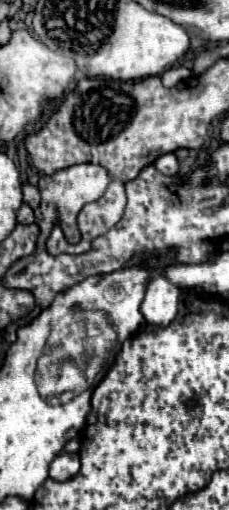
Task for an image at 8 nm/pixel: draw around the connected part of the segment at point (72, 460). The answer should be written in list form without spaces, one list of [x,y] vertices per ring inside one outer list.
[[[60,452],[50,464],[50,478],[58,480],[58,482],[64,482],[64,480],[70,480],[72,476],[76,476],[78,470],[80,470],[78,454]]]

